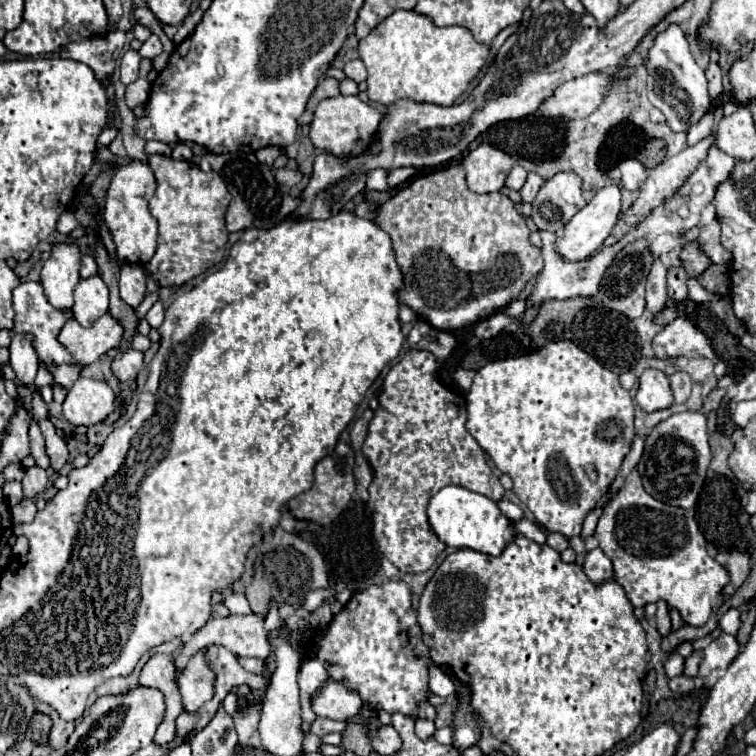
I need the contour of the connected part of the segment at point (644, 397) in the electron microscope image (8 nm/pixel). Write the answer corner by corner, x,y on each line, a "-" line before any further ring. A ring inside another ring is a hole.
646,369
640,377
636,401
642,407
642,411
646,411
646,413
670,407
674,403
674,397
672,397
672,391
670,391
668,377
662,371

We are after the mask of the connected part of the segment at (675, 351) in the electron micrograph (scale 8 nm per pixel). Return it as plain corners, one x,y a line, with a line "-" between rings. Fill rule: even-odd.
686,317
674,319
660,333
656,333
656,337
652,339
652,349
658,359
670,359
670,357
714,359
714,351
710,347
710,341

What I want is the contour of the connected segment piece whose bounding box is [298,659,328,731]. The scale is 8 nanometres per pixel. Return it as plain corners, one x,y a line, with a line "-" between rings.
308,659
302,663
298,671
298,685
300,685
300,701
302,701
302,727
308,731
310,723
316,719
316,713
310,707
310,699
316,689
328,681
328,663
322,659

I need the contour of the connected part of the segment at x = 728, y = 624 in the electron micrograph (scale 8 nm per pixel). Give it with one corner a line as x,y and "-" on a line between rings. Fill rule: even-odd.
728,609
722,619
720,619
720,629
730,633
730,635
736,635
740,627
740,612
738,609

